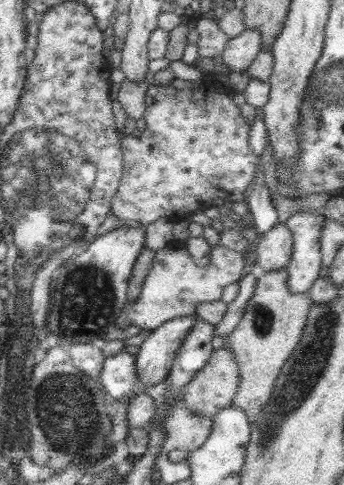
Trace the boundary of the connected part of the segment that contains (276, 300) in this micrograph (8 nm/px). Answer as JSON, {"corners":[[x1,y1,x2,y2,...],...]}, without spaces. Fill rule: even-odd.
{"corners":[[286,269,258,271,254,296,244,308,244,315,234,331,230,333,230,351,238,363,240,385,232,405,246,412,250,423,256,421,258,413,265,407,274,382,285,362,300,344,304,325,310,315,312,300,304,294,294,294,288,288]]}

